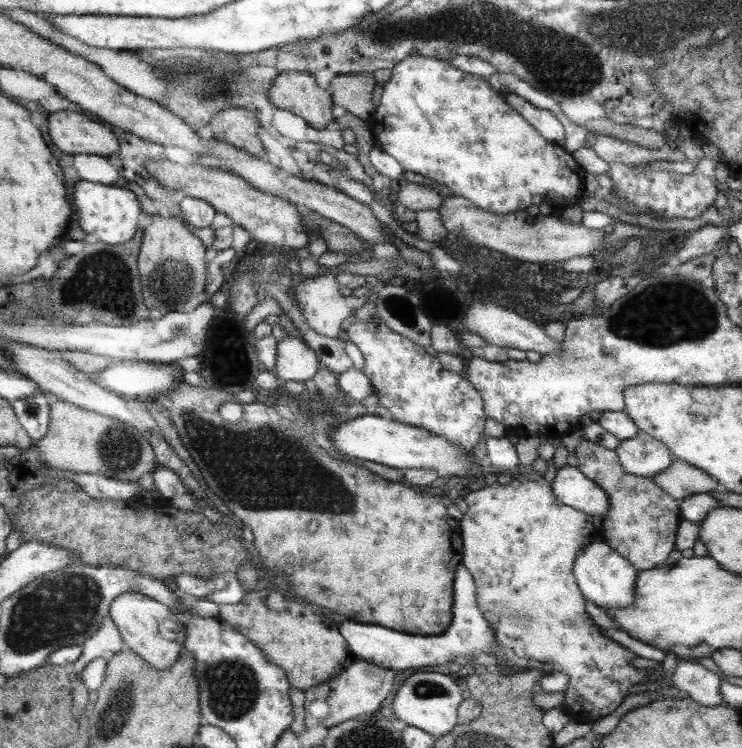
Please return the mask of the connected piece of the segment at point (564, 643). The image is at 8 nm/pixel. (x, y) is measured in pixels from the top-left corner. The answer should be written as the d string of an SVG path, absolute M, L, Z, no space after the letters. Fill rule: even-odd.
M537 472L519 474L517 478L512 478L508 485L498 482L492 483L484 488L470 492L464 498L468 502L468 512L462 518L462 522L464 522L464 566L466 566L466 569L472 570L472 574L476 574L480 610L483 611L496 634L498 652L496 652L495 656L495 672L504 676L514 676L514 674L530 670L540 670L545 676L562 672L562 674L568 676L568 687L563 690L565 696L563 706L567 709L572 721L594 723L596 720L598 721L600 718L612 714L624 702L624 698L628 697L630 687L634 686L634 684L640 684L640 682L646 682L651 678L651 673L646 669L634 667L632 662L639 656L626 649L624 645L608 637L607 634L602 633L600 627L586 611L586 599L584 598L583 591L579 589L578 580L575 578L574 566L580 554L586 550L588 544L597 536L598 530L592 524L592 517L558 501L551 484L544 479L542 474Z

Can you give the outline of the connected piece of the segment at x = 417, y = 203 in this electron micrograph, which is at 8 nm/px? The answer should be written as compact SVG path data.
M403 181L398 189L397 197L398 204L414 212L428 209L440 210L444 203L444 198L436 189L410 181Z

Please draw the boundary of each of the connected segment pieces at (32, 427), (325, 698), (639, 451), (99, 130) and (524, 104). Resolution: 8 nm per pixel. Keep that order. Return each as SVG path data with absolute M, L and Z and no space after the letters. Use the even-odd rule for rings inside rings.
M44 393L28 396L23 400L14 400L12 407L19 417L24 430L31 438L39 441L47 432L50 422L49 402Z
M353 659L344 667L340 675L332 677L332 680L328 680L322 685L316 685L304 691L305 725L310 728L314 725L322 724L324 728L331 729L333 726L342 724L347 720L356 719L356 716L360 716L360 714L376 712L386 696L390 694L390 690L394 688L394 680L396 680L396 672L384 670L384 668L364 660ZM316 700L328 703L329 712L327 717L316 718L310 713L310 704L316 702Z
M638 430L634 438L621 439L615 451L628 474L644 478L653 478L675 459L668 446L643 430Z
M69 109L56 111L48 118L50 137L60 151L71 155L102 157L118 153L119 138L98 120Z
M504 92L507 103L515 108L532 126L539 130L545 139L549 139L566 149L566 130L551 110L536 108L526 98L512 92Z

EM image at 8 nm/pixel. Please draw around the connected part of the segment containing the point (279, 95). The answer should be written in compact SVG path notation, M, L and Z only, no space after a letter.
M282 71L275 78L269 97L276 108L290 110L316 130L331 127L335 120L331 93L306 71Z

